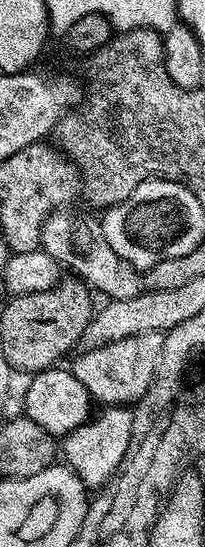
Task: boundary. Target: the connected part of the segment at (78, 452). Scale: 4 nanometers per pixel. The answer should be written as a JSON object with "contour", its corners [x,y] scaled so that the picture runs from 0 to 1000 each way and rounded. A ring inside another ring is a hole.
{"contour":[[[527,740],[473,750],[380,784],[361,784],[302,803],[302,839],[346,854],[415,890],[483,894],[512,890],[556,872],[576,850],[595,850],[595,835],[615,835],[615,821],[634,821],[634,784],[654,784],[644,751],[605,740]]]}

